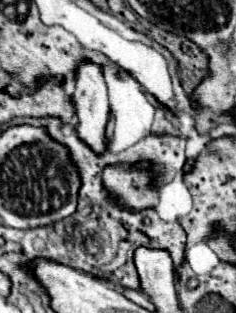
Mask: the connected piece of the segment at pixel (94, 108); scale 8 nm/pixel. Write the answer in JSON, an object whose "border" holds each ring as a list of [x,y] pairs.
{"border":[[[84,62],[78,70],[76,78],[76,92],[74,92],[74,108],[76,108],[76,136],[94,152],[102,154],[104,144],[104,132],[110,116],[108,108],[108,94],[106,94],[106,82],[102,68]]]}

